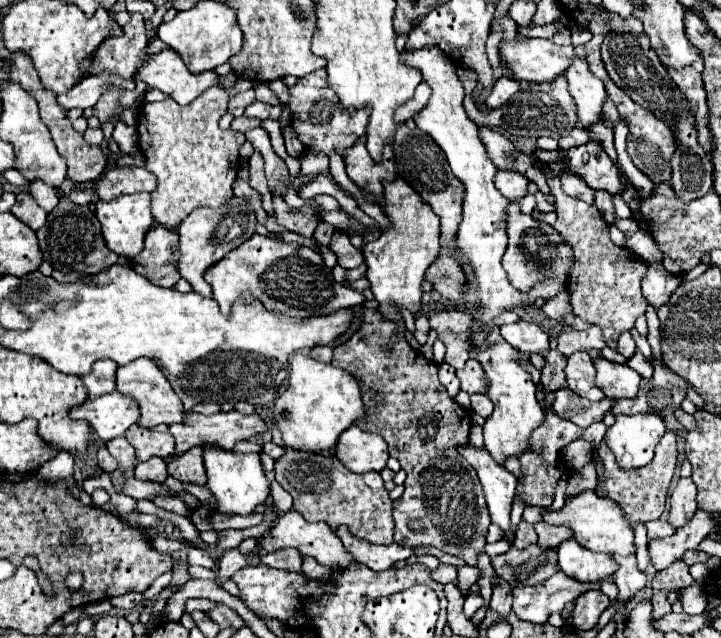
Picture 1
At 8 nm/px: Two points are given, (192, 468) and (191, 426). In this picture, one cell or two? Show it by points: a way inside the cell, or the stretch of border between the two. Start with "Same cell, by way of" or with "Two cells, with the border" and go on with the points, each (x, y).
Two cells, with the border (166, 463), (169, 463), (173, 458), (178, 458), (181, 454), (188, 452), (195, 446), (204, 445)

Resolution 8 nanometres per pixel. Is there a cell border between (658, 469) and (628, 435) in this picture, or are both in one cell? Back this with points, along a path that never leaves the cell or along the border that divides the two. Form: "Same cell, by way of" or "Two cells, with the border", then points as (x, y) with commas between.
Two cells, with the border (604, 441), (612, 450), (619, 468), (635, 470), (635, 468), (642, 468), (653, 461), (655, 448), (666, 431)

